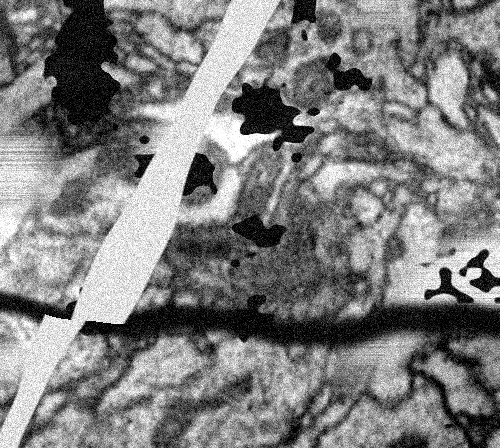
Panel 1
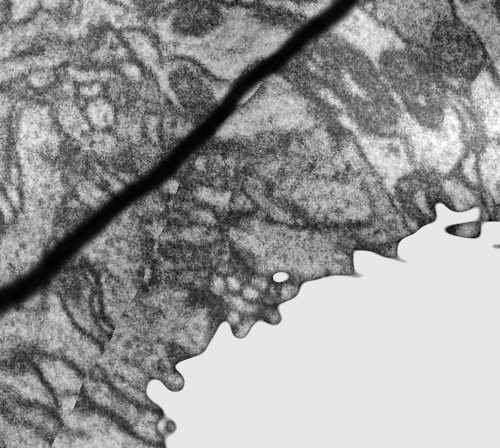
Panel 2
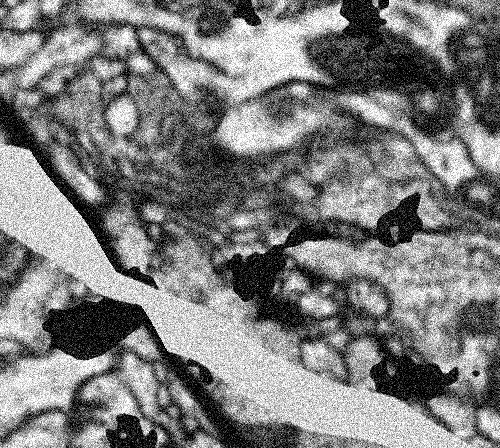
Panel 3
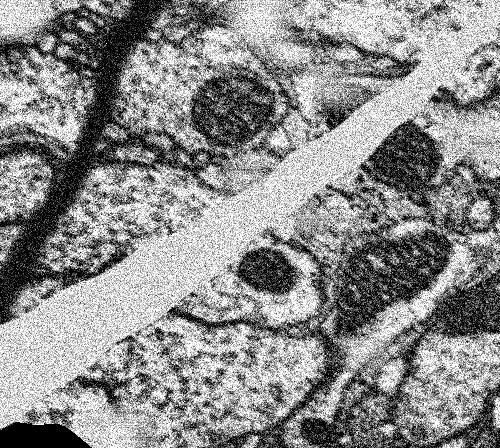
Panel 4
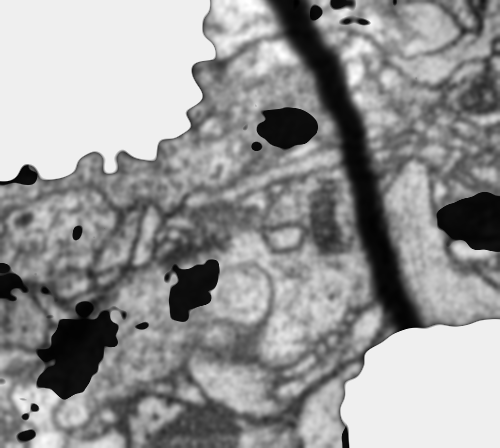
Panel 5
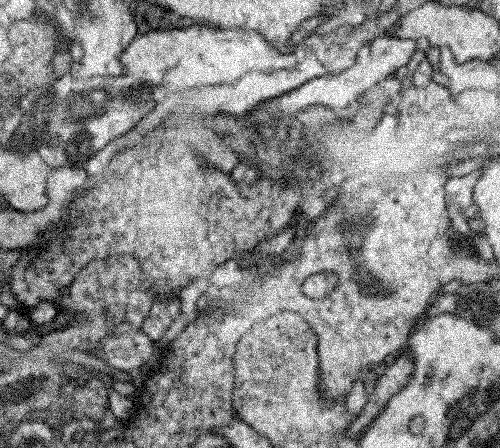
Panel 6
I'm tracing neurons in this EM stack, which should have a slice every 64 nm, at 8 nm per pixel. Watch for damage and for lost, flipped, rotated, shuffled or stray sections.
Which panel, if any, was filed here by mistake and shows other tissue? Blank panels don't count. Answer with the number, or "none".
4

